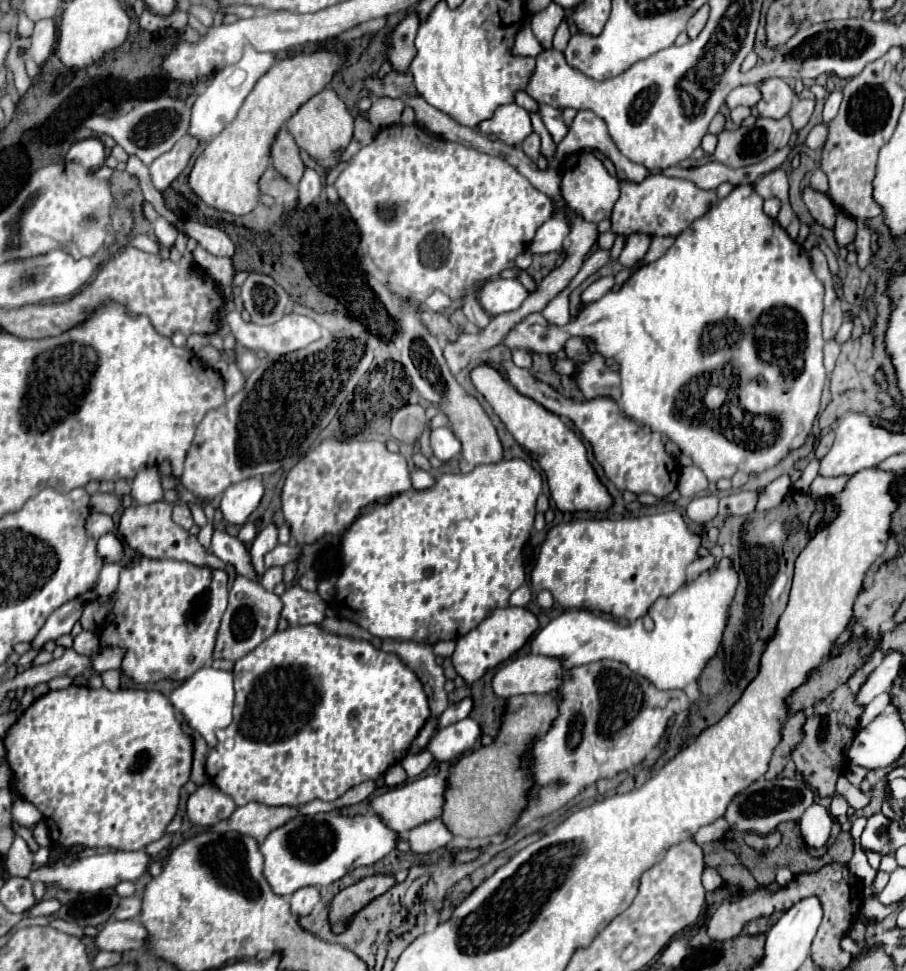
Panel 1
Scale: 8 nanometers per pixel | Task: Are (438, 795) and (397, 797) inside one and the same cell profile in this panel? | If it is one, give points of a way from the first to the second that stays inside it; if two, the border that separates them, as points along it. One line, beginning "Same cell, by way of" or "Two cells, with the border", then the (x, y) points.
Same cell, by way of (437, 799), (415, 794)

